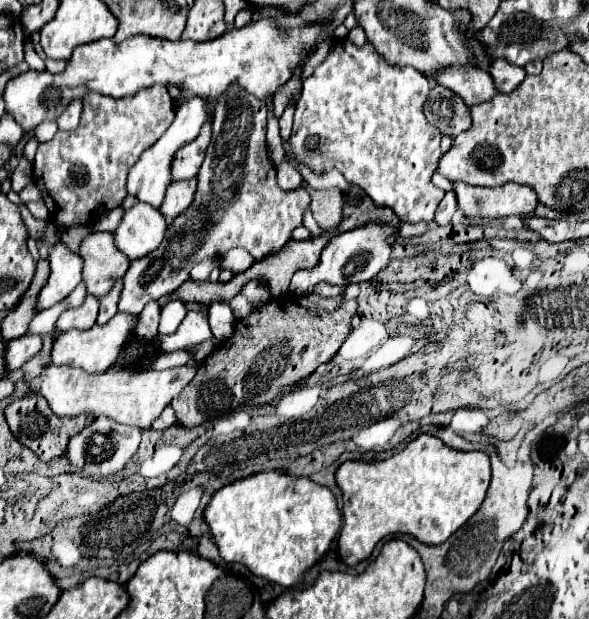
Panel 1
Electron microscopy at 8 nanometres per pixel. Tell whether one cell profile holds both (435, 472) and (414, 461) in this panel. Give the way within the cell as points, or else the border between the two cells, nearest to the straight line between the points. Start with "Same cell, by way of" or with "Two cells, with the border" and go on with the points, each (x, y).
Same cell, by way of (425, 471)

